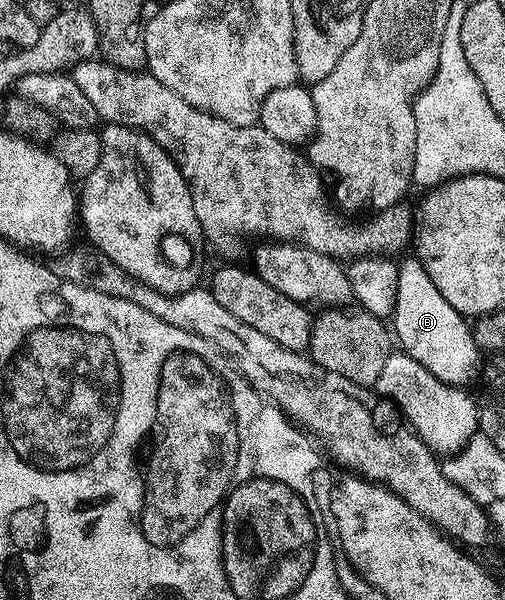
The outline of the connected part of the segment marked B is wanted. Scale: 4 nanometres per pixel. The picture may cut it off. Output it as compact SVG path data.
M416 256L408 257L406 261L399 262L398 303L394 314L395 340L403 352L409 353L414 360L422 363L422 367L426 367L426 371L447 385L471 386L471 381L476 377L476 368L482 362L473 326L463 313L442 299L442 291L434 287L434 279L426 275L426 267L422 267Z

